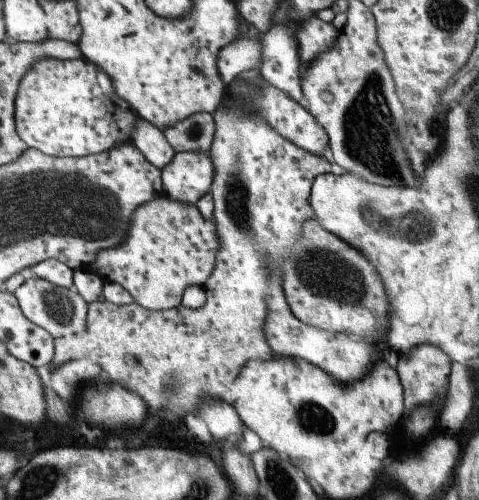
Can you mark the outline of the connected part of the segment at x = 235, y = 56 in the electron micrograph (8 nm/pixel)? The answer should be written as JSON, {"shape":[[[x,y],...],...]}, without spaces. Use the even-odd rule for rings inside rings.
{"shape":[[[242,39],[232,41],[220,50],[217,67],[225,84],[230,83],[247,70],[261,68],[263,61],[263,40]]]}

